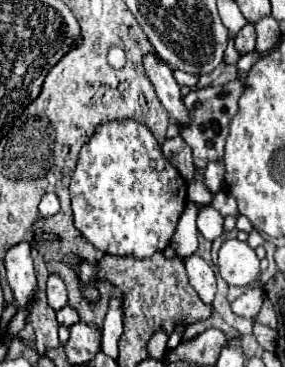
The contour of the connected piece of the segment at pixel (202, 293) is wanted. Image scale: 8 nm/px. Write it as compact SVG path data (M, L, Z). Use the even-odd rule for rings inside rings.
M190 256L184 260L188 278L190 278L190 286L196 290L198 298L204 304L212 304L214 294L216 294L216 276L212 272L212 268L200 258L200 256Z

